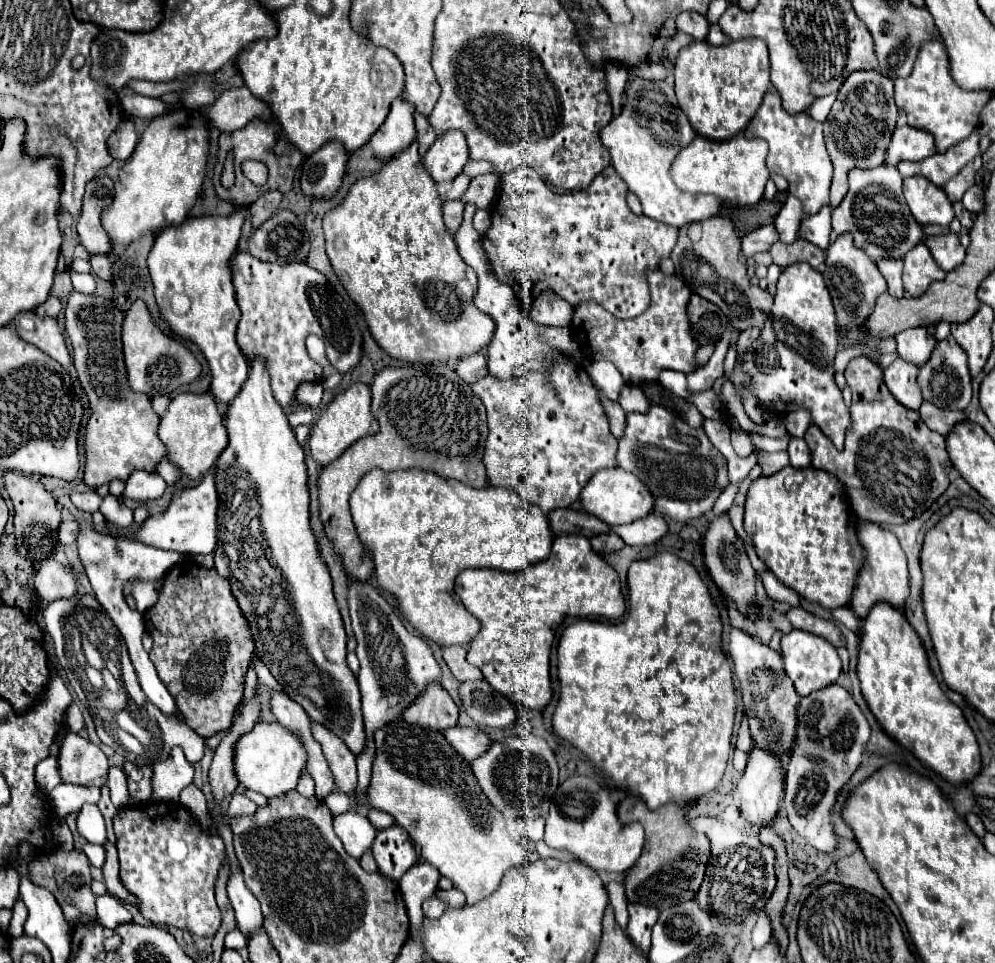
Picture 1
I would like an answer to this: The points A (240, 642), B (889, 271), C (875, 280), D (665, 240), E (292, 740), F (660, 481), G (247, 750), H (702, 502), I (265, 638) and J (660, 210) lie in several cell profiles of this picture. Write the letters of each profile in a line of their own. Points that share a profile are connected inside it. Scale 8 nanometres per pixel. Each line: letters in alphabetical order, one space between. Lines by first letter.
A
B
C
D
E G
F H
I
J

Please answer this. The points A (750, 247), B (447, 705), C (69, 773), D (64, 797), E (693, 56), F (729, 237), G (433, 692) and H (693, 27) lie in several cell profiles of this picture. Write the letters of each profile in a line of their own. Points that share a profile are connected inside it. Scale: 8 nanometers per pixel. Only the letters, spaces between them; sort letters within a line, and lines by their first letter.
A
B G
C
D
E
F
H

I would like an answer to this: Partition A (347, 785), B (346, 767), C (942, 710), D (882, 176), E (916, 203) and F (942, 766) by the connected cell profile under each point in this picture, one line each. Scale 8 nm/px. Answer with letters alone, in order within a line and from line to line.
A B
C F
D
E

